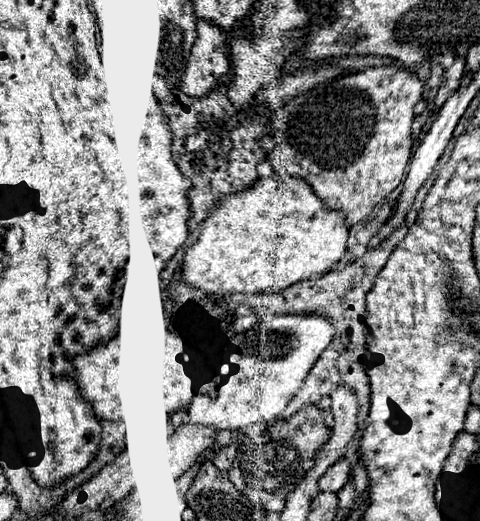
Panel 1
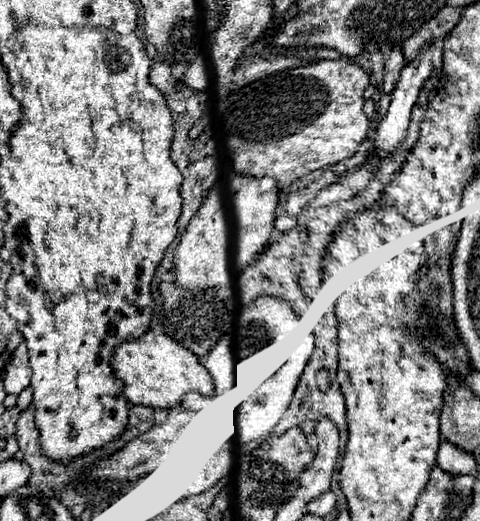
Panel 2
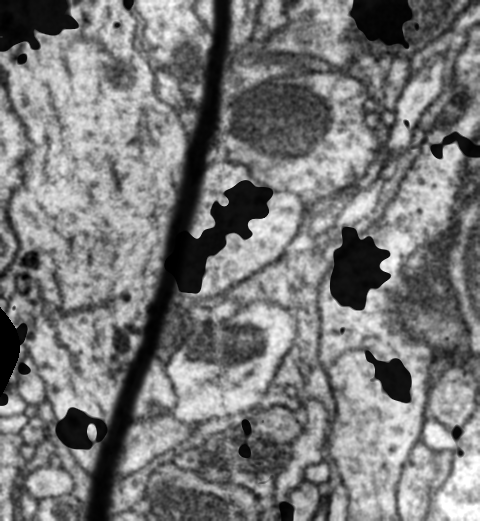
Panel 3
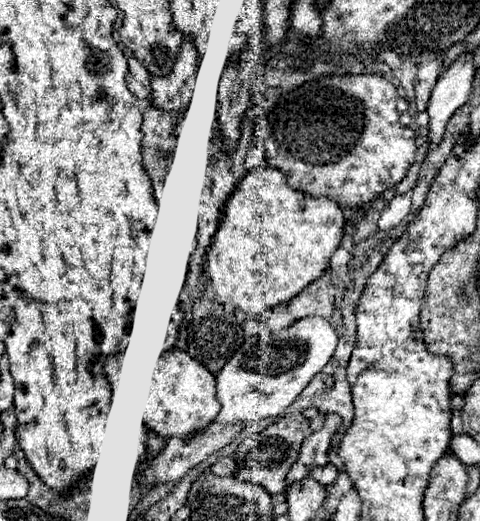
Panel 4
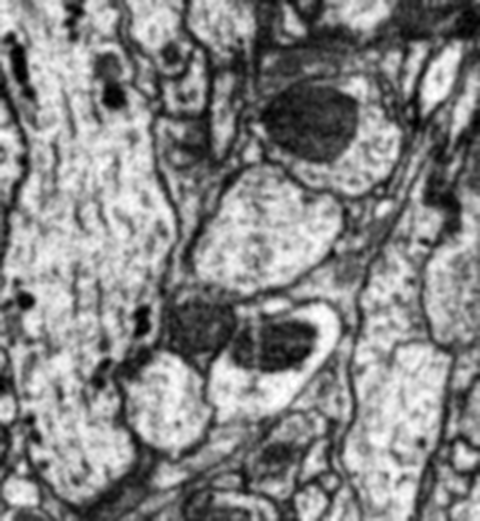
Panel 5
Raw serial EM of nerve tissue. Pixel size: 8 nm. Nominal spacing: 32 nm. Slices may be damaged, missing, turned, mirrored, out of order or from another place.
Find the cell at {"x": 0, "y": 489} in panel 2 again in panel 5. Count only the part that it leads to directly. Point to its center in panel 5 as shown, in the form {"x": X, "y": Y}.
{"x": 18, "y": 492}

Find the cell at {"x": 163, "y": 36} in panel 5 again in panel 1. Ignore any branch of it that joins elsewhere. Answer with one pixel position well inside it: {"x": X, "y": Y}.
{"x": 167, "y": 24}

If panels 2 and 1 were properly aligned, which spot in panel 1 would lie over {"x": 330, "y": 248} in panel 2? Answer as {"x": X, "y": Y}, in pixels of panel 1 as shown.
{"x": 381, "y": 270}

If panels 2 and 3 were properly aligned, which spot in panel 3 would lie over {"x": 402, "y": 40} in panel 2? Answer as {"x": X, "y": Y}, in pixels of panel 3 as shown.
{"x": 406, "y": 58}

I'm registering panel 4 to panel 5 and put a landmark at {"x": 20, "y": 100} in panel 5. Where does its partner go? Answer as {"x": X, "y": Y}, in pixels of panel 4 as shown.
{"x": 10, "y": 92}

